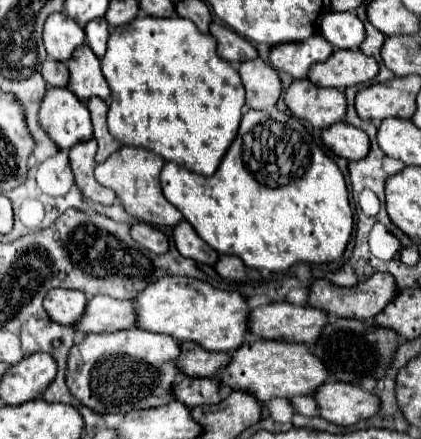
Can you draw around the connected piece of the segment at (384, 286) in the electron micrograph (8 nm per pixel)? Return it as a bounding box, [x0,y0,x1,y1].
[306,273,396,321]

